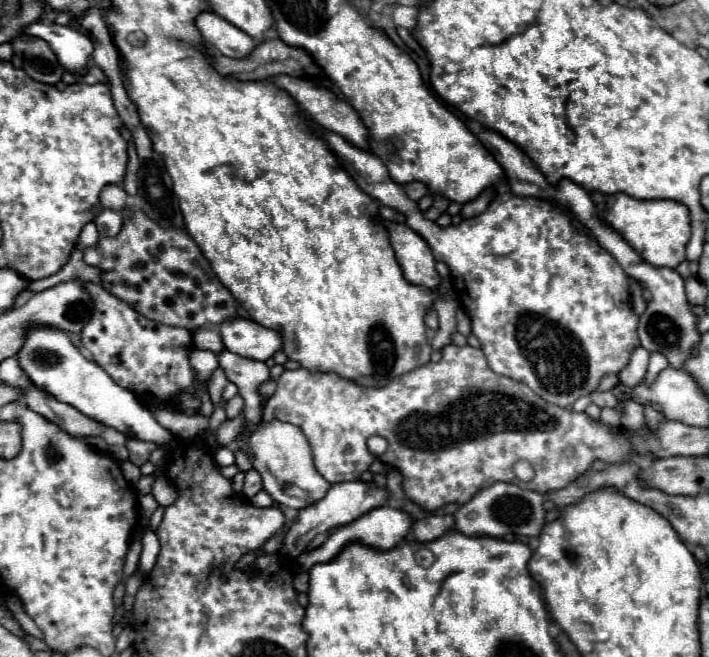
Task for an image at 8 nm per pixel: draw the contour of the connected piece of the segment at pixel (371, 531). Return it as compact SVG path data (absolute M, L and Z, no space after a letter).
M378 507L378 509L372 509L368 511L366 515L358 517L356 521L344 525L344 527L338 527L322 547L310 551L310 553L302 553L298 557L298 563L300 563L300 569L310 569L312 565L316 563L322 563L322 561L332 561L334 557L338 557L338 553L342 553L342 549L346 549L346 545L350 545L350 541L362 541L362 545L370 545L372 549L392 549L394 545L402 543L408 533L410 533L410 525L412 525L412 519L410 515L406 515L402 509L394 509L394 507Z

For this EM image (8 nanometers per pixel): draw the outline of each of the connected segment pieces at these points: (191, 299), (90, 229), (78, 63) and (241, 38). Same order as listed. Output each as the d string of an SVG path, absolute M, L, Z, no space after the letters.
M136 211L130 219L124 219L122 231L116 237L100 241L100 249L102 285L148 319L194 331L204 323L220 325L236 315L234 297L218 281L186 231L162 229L142 211Z
M88 223L78 239L78 249L86 249L86 247L96 247L98 245L98 231L94 223Z
M42 21L30 23L22 33L44 39L50 45L50 49L54 49L54 55L58 57L60 65L66 67L68 71L82 75L88 69L88 59L94 51L94 45L86 33L70 25L58 25L58 23L46 25Z
M214 11L198 13L194 23L202 39L226 57L246 57L246 53L254 51L254 39Z

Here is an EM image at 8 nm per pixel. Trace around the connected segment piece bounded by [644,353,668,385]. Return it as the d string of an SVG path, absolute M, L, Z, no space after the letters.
M652 353L650 355L650 365L648 365L648 371L646 371L646 377L644 377L644 385L654 383L654 377L658 377L658 373L666 367L668 367L666 357L662 353Z

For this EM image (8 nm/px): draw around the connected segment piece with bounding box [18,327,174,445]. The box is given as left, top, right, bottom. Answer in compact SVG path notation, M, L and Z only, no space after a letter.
M50 327L30 329L24 347L18 351L18 361L36 387L54 395L58 401L76 407L86 417L94 417L94 421L138 441L152 441L156 445L164 445L174 439L168 429L158 425L150 409L132 391L114 383L114 379L100 365L86 361L64 331Z

